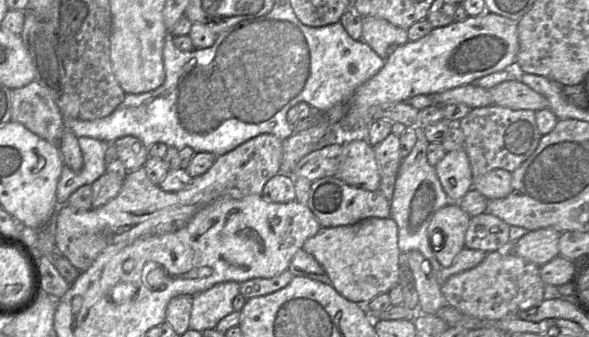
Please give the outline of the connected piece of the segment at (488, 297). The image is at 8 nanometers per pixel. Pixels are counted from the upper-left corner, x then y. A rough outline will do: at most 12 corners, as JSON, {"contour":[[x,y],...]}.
{"contour":[[488,252],[441,286],[446,304],[483,321],[534,311],[540,267]]}

